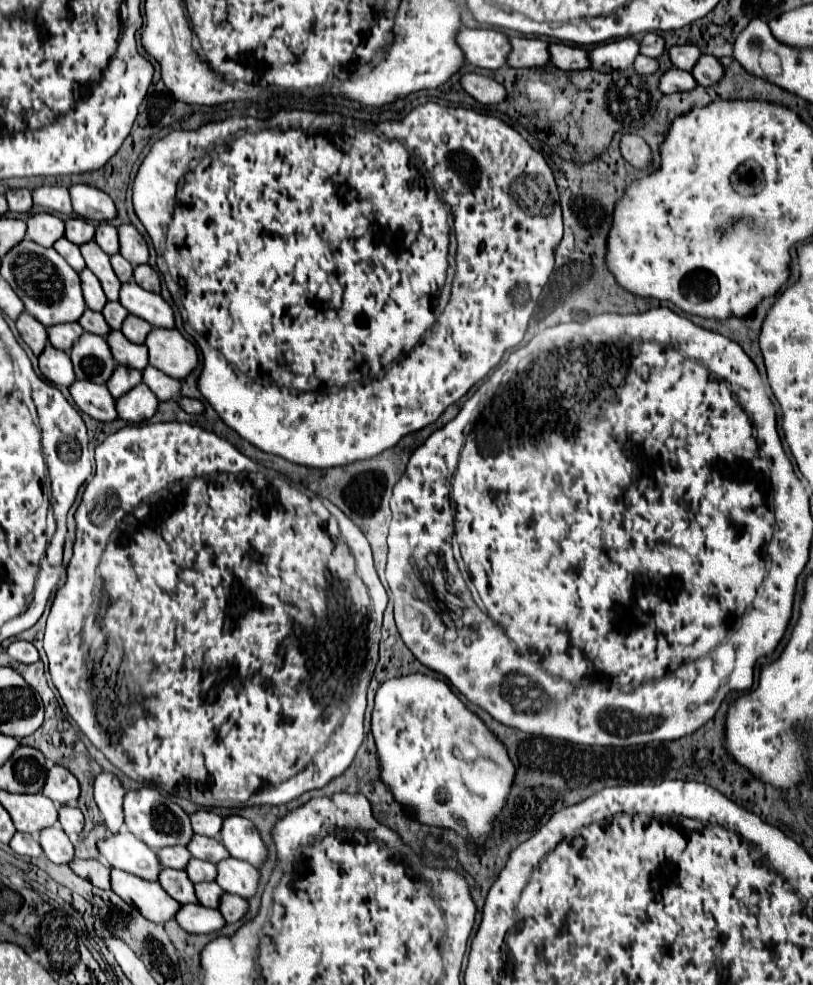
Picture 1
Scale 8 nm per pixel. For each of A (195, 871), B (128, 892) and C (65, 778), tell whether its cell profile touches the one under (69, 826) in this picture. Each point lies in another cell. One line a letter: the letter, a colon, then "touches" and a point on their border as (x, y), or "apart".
A: apart
B: apart
C: touches (65, 803)

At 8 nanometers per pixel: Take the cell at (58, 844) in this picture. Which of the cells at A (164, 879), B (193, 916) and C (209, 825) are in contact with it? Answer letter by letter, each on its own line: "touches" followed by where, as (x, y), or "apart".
A: apart
B: apart
C: apart

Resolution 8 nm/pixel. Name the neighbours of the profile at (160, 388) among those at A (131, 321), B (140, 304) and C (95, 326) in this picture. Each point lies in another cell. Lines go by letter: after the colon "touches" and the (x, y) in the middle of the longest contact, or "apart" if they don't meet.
A: apart
B: apart
C: apart

